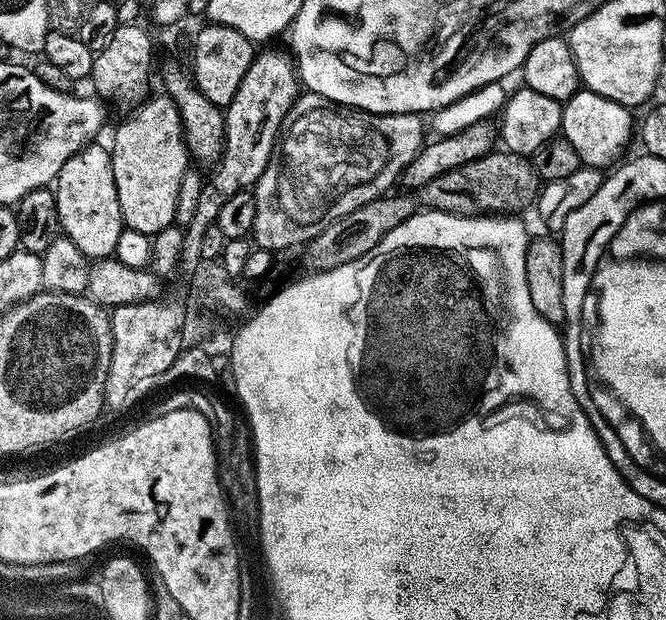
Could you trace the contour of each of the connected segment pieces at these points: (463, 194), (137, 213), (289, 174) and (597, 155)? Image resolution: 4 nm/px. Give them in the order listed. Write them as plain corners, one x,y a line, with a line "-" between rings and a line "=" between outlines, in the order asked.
493,150
466,166
438,174
436,183
428,184
422,196
429,209
438,212
456,212
460,216
481,214
516,214
519,208
533,203
538,196
538,177
531,159
507,150
=
159,95
138,105
117,126
110,143
114,186
118,190
122,218
127,227
150,237
176,223
178,190
182,186
182,174
190,167
190,153
184,141
178,106
168,95
=
305,91
297,95
276,137
266,170
254,186
256,197
256,226
254,240
261,248
279,254
283,248
303,246
318,235
326,224
366,206
366,202
385,195
393,183
399,181
407,166
426,143
424,124
415,112
379,116
362,112
359,108
347,108
318,94
=
581,90
563,101
562,107
564,113
560,119
560,132
568,139
570,146
578,150
581,165
607,169
607,164
615,165
621,159
619,156
627,150
628,143
634,140
633,113
610,98
602,98
602,94

